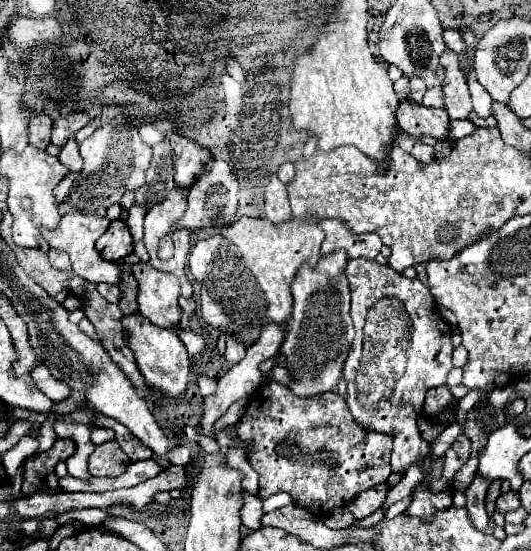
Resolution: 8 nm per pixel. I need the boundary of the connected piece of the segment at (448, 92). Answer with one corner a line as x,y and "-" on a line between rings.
445,48
441,54
441,66
445,68
445,80
443,80
443,100
445,110
451,120
467,120
469,113
473,110
471,95
465,76
459,70
457,54
451,48

